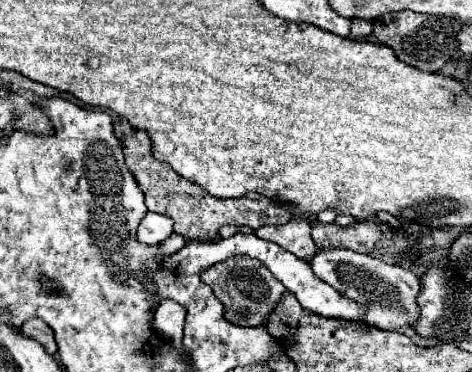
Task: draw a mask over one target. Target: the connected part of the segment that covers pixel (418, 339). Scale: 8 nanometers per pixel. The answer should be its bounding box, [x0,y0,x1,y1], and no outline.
[397,327,439,347]

